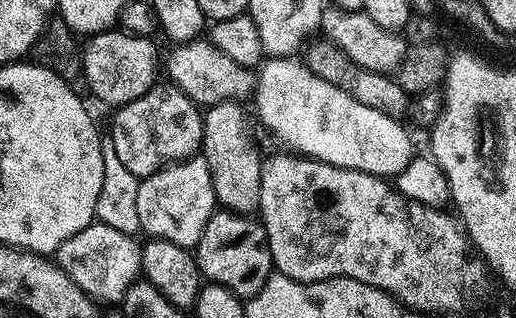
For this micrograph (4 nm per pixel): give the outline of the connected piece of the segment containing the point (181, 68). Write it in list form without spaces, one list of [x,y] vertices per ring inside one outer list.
[[[196,38],[174,48],[163,60],[164,73],[170,83],[182,90],[190,100],[200,107],[208,108],[223,100],[243,100],[254,91],[254,73],[233,59],[228,58],[213,44],[210,39]]]

